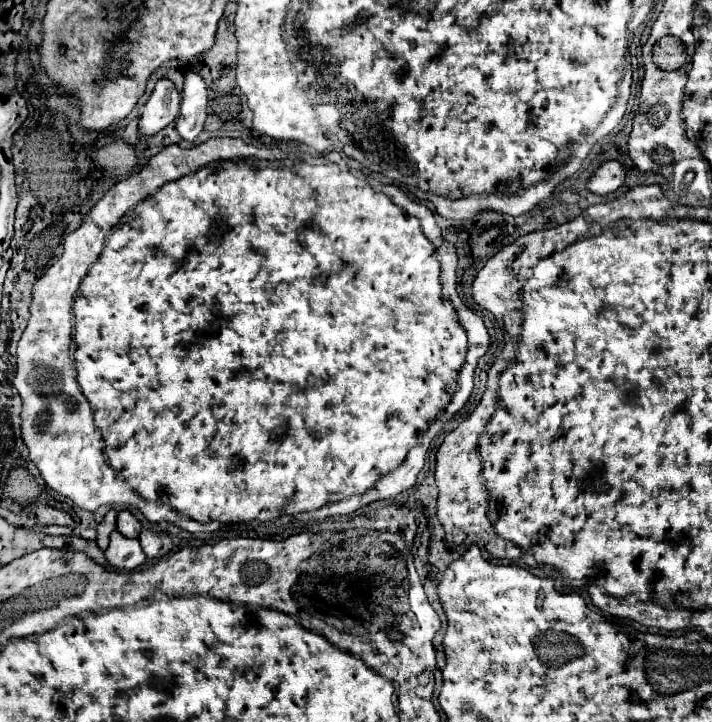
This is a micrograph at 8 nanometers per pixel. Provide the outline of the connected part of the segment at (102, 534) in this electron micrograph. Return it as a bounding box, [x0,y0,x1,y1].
[97,510,117,550]

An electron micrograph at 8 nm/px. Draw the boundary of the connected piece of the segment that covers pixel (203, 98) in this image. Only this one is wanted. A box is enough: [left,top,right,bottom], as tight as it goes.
[177,72,207,142]

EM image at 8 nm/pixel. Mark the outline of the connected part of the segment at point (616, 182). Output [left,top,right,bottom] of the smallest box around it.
[587,162,625,196]

